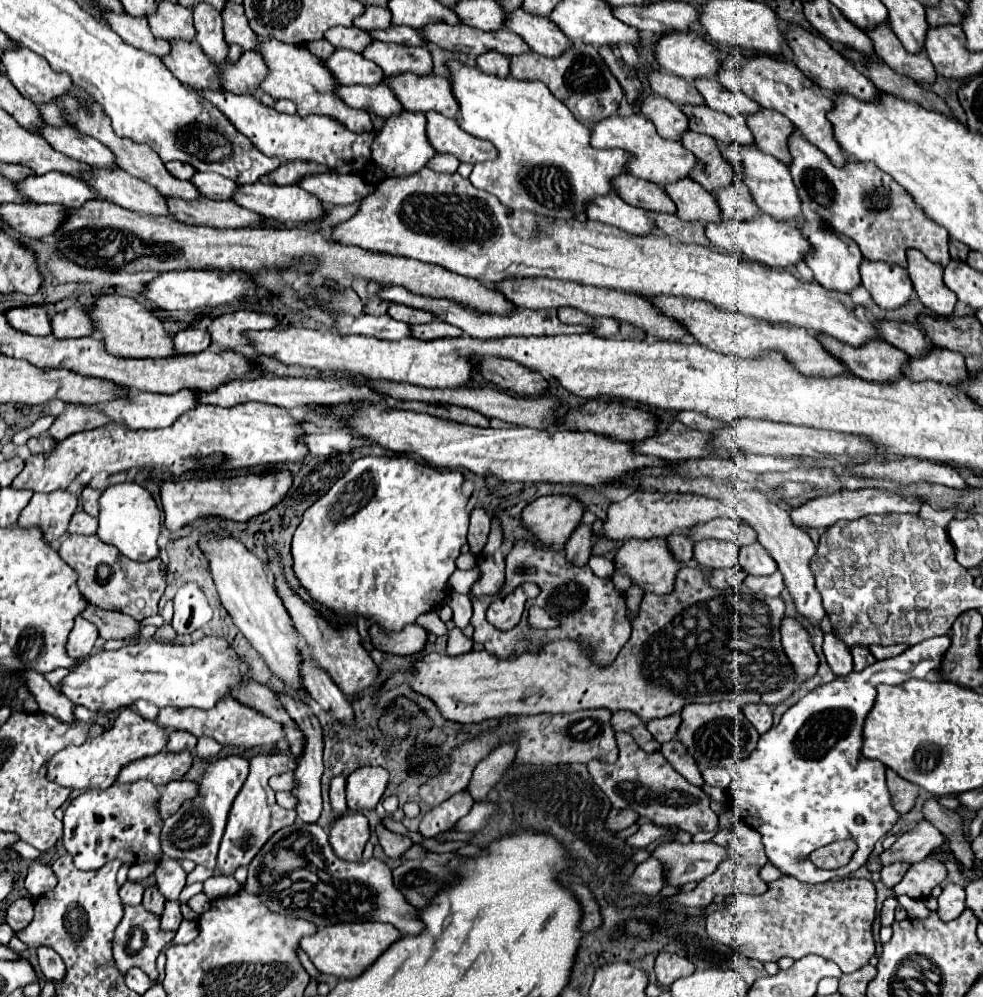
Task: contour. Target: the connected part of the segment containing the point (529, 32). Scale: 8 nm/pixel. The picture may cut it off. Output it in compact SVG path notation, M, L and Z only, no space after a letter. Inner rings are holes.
M515 10L507 16L507 30L519 34L533 52L547 58L557 58L573 46L571 38L555 22L523 10Z

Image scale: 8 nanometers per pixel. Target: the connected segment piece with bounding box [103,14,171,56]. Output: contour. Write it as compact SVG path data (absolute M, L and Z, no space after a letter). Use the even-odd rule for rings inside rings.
M103 14L107 24L131 46L155 54L155 56L167 56L169 54L169 42L157 40L147 24L147 18L133 18L129 14Z

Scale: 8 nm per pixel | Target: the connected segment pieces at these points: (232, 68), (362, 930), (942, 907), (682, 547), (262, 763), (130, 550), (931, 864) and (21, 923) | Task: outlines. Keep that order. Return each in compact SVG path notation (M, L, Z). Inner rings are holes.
M243 52L235 64L227 62L221 66L221 74L225 90L233 94L257 94L269 70L259 52Z
M355 922L355 924L319 928L317 934L301 940L301 948L309 954L311 962L317 966L319 972L337 976L339 980L353 980L353 978L361 976L401 936L403 934L399 930L395 930L391 924Z
M949 884L943 888L943 894L937 898L939 908L937 914L943 922L951 922L959 918L959 914L965 910L965 890L961 886Z
M671 534L665 538L667 540L667 546L669 546L669 552L673 554L673 558L681 564L687 564L693 556L693 542L689 542L687 536L683 534Z
M259 754L259 756L253 756L249 764L251 764L249 776L231 806L229 822L227 822L227 828L225 828L221 846L219 846L219 854L217 854L217 870L223 876L233 876L239 866L247 866L253 860L253 856L257 854L257 850L261 850L265 840L269 840L269 834L273 834L281 826L295 822L293 810L281 810L279 806L275 806L275 810L271 810L271 806L267 802L267 798L275 796L275 792L267 788L267 780L273 774L295 770L295 758L285 756L285 754Z
M123 482L123 484L109 486L107 490L103 490L99 498L97 536L103 542L117 546L117 550L131 560L147 562L159 556L159 546L157 546L159 522L161 522L161 514L155 504L155 498L151 496L149 490L145 490L137 482Z
M927 856L925 860L913 864L903 880L893 888L893 892L897 896L909 896L915 900L923 900L931 894L931 890L935 886L939 886L947 876L947 868L941 860L937 860L935 856Z
M31 896L17 898L17 900L9 906L5 922L7 922L15 932L19 932L19 930L23 930L31 920L33 920L33 898L31 898Z

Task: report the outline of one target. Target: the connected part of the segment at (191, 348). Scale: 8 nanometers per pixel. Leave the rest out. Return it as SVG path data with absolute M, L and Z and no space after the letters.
M191 326L187 330L177 332L173 338L173 344L175 344L175 352L179 352L183 356L195 356L195 354L207 350L209 334L205 330Z

